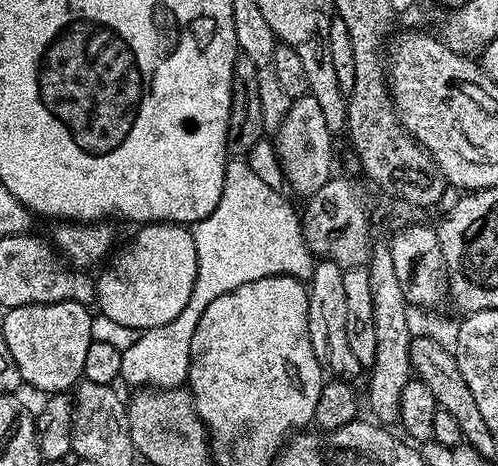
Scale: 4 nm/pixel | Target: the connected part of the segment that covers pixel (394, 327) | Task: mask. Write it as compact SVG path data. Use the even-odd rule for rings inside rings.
M382 242L379 248L378 245L371 247L368 267L370 270L368 283L372 289L372 319L376 325L376 358L368 368L370 381L366 384L364 400L365 403L366 400L370 403L371 414L369 415L377 423L383 426L394 426L399 423L400 394L412 378L410 367L411 309L404 298L404 289L400 287L400 281L398 281L389 243Z

